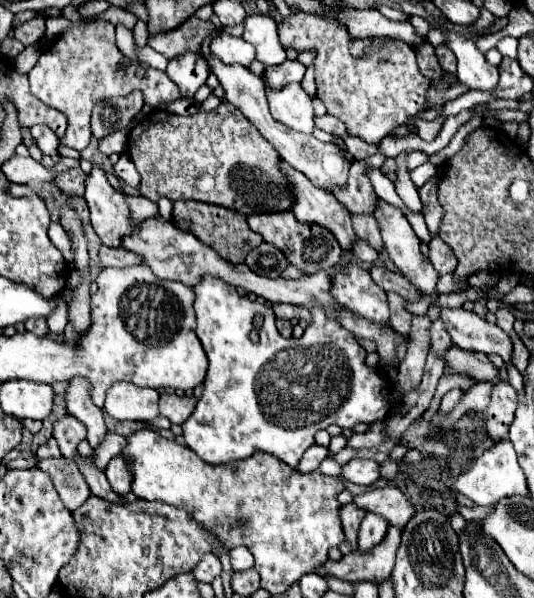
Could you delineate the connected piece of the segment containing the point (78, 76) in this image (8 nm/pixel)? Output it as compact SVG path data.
M95 20L91 24L69 26L59 34L57 42L41 54L39 62L27 74L31 82L31 94L35 94L47 106L65 114L69 126L61 144L83 150L91 140L91 110L97 102L113 96L125 96L133 90L141 90L145 102L157 108L161 102L173 102L181 98L173 80L155 68L145 68L139 62L125 58L115 46L115 26L105 20Z

